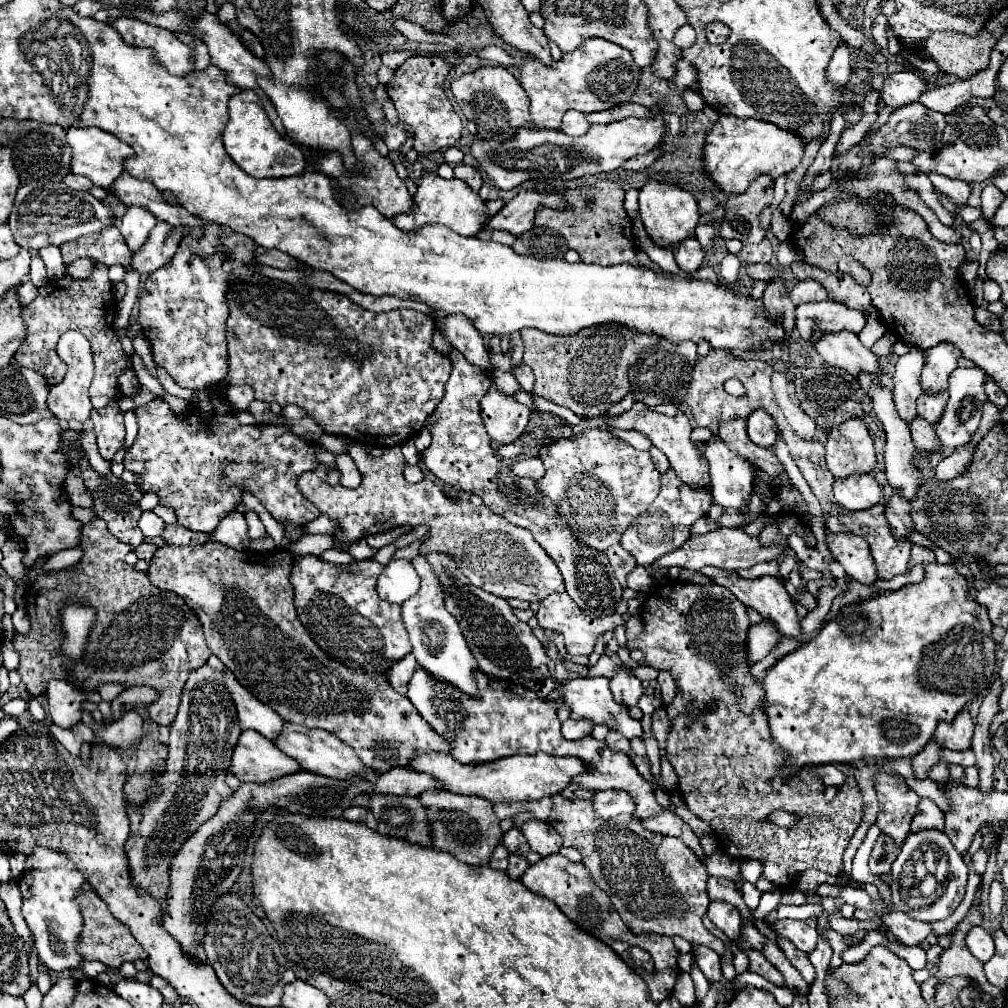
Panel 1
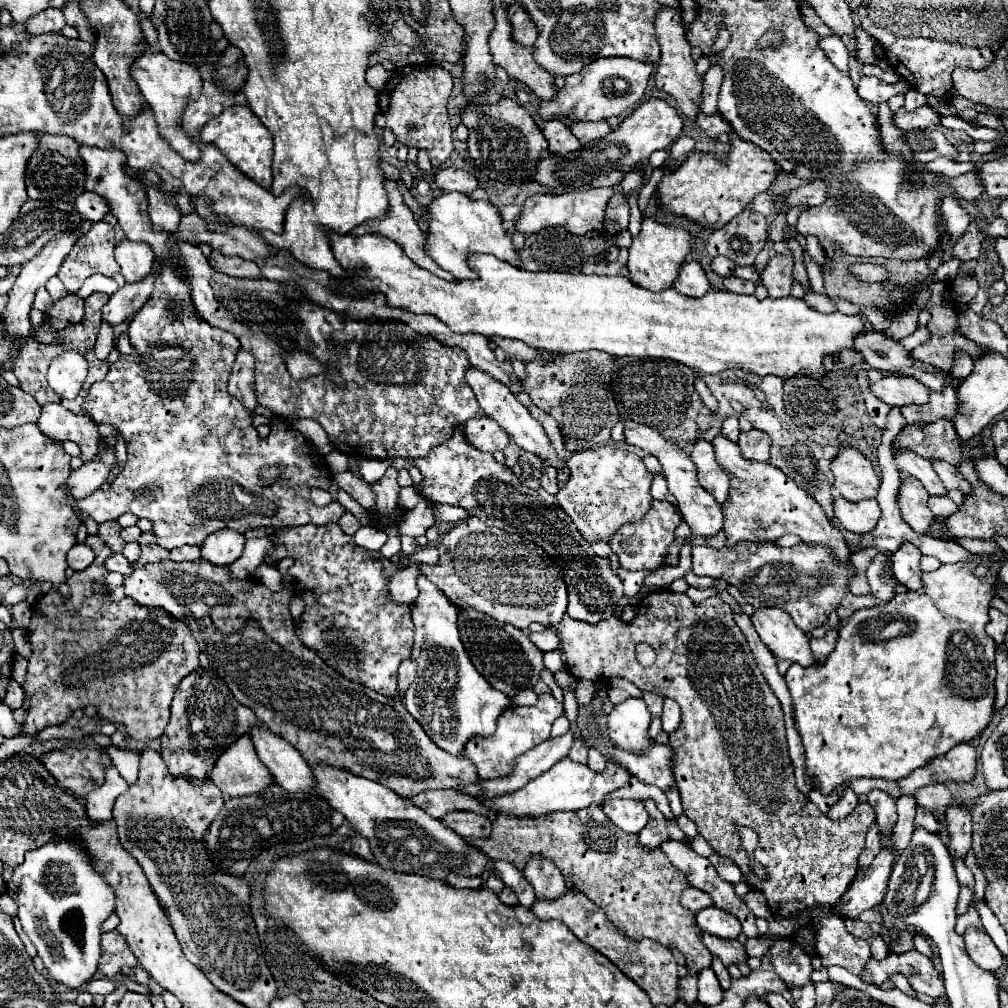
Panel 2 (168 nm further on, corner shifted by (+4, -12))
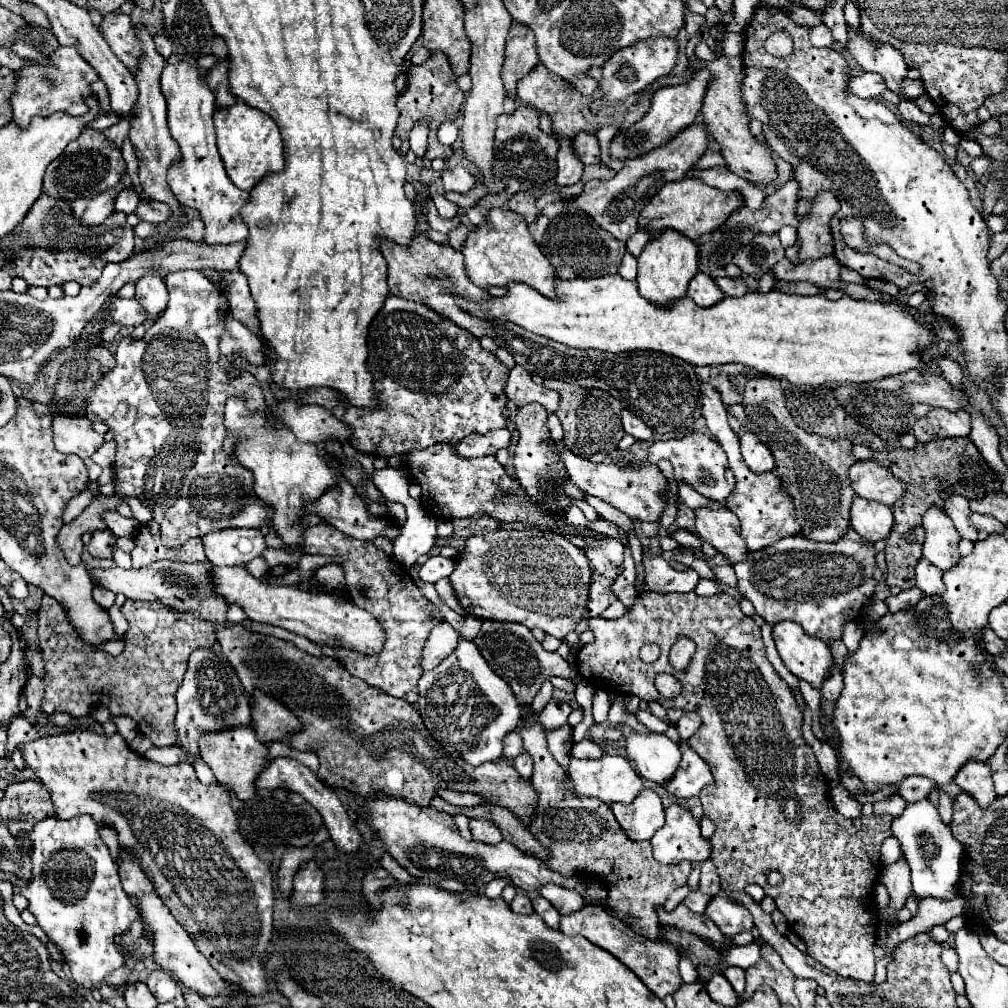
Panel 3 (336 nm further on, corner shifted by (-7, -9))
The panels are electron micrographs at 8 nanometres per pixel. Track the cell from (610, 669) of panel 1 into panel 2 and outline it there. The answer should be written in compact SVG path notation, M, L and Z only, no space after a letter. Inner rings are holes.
M643 693L643 701L645 701L647 707L651 709L651 715L653 715L653 717L659 717L659 715L661 715L661 709L663 709L663 697L661 697L661 695Z

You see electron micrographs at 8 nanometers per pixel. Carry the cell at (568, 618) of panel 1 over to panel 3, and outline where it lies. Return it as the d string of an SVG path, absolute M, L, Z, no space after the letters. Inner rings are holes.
M642 592L636 596L636 602L634 606L622 616L622 618L616 618L616 620L604 620L604 618L592 618L588 622L588 628L594 630L594 642L590 644L584 644L582 650L576 654L576 668L578 672L582 674L584 680L590 680L588 684L592 684L596 690L608 690L608 692L618 692L618 694L632 694L638 696L640 700L658 700L658 692L654 688L654 676L660 674L660 672L668 672L672 676L676 676L680 682L682 682L682 694L676 696L674 700L664 700L660 698L660 704L668 704L670 708L684 708L684 710L694 710L700 718L702 718L702 728L688 740L688 746L692 750L696 750L696 754L702 756L702 760L708 762L710 766L710 772L714 776L714 784L704 788L700 792L700 800L702 800L702 808L704 808L704 814L716 824L716 832L714 836L710 838L712 842L712 862L716 864L716 872L718 876L722 878L722 888L728 890L728 892L742 892L748 884L758 884L762 886L762 890L766 892L766 896L770 896L776 904L776 908L786 916L788 924L790 926L796 926L798 924L798 930L796 934L804 940L806 944L806 954L812 956L814 960L818 960L822 966L834 970L836 974L844 976L844 978L856 978L856 980L862 980L862 982L872 982L874 980L874 964L876 964L876 958L874 958L874 944L876 944L876 930L878 930L878 922L880 918L872 914L872 908L870 908L870 892L872 892L872 886L878 882L880 878L880 872L882 872L882 862L880 862L880 844L884 838L892 836L890 832L890 824L892 824L892 816L876 816L876 814L870 814L870 816L864 816L864 818L846 818L842 816L834 806L832 802L826 802L826 796L828 796L828 782L826 782L826 776L822 774L818 762L816 762L816 756L812 752L812 748L804 742L804 736L802 736L802 712L794 700L794 694L792 690L788 688L788 684L776 674L776 670L772 668L772 664L768 662L766 658L766 650L764 650L764 642L762 642L762 636L760 636L760 626L752 620L752 618L746 618L742 612L740 612L740 606L738 602L728 596L728 594L716 594L716 596L698 596L694 592L688 592L688 594L678 594L678 592L672 592L672 594L658 594L658 592ZM678 636L688 636L696 642L696 652L690 660L690 664L684 668L684 670L674 670L670 664L668 664L668 652L670 652L670 646L676 642ZM648 642L654 642L660 646L660 656L654 664L644 664L640 658L638 658L638 646L644 646ZM768 872L780 872L782 874L782 884L780 886L770 886L768 880L766 880L766 874Z

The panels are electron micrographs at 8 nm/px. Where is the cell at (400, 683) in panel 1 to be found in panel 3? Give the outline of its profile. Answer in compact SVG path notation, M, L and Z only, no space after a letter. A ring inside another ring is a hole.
M442 622L438 624L426 646L424 646L424 654L422 654L422 670L432 670L436 668L436 664L440 664L440 660L448 658L454 650L456 650L456 644L458 644L458 634L456 630L448 624L448 622Z

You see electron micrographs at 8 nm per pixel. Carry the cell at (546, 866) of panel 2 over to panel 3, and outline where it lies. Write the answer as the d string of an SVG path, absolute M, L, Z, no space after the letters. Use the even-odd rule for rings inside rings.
M546 884L540 890L540 896L546 898L560 912L560 916L568 916L568 912L578 912L580 908L584 908L584 900L576 896L574 890L566 890L556 884Z

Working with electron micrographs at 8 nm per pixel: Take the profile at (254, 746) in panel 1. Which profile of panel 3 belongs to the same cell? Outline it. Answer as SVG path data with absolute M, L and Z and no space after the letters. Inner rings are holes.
M240 726L228 728L228 730L220 730L220 732L202 736L200 754L202 754L202 760L212 768L216 780L220 784L234 788L234 792L240 800L248 800L256 794L256 788L252 788L252 786L254 786L254 780L258 778L258 774L262 772L262 766L266 764L268 746L258 742L256 732L250 726L248 728L240 728Z

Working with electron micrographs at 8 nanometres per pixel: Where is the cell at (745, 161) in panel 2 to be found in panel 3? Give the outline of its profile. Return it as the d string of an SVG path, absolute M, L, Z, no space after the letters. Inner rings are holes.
M684 178L664 184L664 188L648 202L648 208L640 212L640 228L648 230L650 240L654 240L654 236L660 236L668 228L680 232L690 240L696 240L698 236L718 228L728 218L728 214L740 208L742 204L744 200L738 192L722 192L706 186L698 178Z

